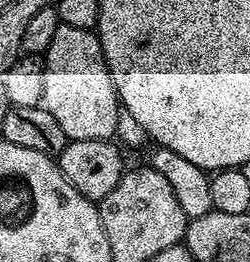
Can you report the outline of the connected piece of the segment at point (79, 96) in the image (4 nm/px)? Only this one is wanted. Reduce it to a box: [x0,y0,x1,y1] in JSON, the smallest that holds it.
[41,23,120,140]

